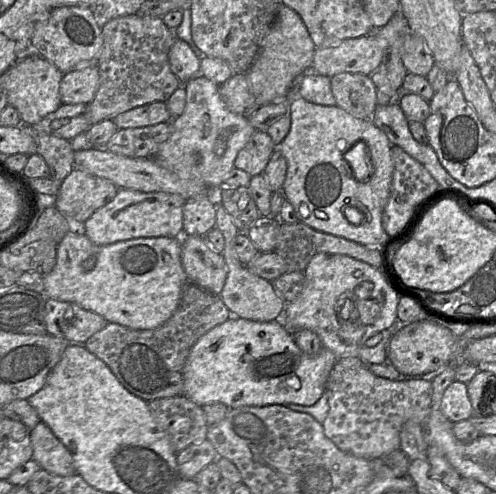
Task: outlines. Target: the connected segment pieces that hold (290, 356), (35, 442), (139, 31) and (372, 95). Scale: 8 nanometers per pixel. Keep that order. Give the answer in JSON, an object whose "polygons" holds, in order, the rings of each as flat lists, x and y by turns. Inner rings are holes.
{"polygons":[[[232,316,201,336,191,348,182,371,182,395,201,407,214,402,229,408,276,404,312,406,325,392,328,377,337,360,336,355,325,347,317,355,303,352,281,320,259,322]],[[40,421,30,431,33,449,32,459,47,472,68,477,76,473,70,451,53,434,50,428]],[[132,14,114,18,100,28,103,42,97,59,99,87,94,99,87,104,85,113,90,126,112,120,135,107,166,102,182,85,172,73,168,59,176,36,161,17]],[[343,72,332,76,330,82,337,106,355,117,371,120,378,105,378,88,370,75]]]}

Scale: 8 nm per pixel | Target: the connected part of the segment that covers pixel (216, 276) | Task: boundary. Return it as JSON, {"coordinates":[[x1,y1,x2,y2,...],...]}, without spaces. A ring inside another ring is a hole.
{"coordinates":[[182,236,181,261,188,281,219,295,225,284,227,268,222,254,215,252,205,236]]}

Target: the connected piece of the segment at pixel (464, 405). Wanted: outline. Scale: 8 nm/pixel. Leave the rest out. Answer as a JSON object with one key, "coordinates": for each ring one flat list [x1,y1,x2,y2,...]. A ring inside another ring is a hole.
{"coordinates":[[453,381,444,391,440,409,452,423,470,419,473,408,468,395,467,384]]}

